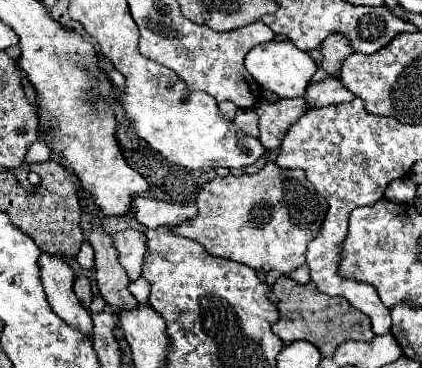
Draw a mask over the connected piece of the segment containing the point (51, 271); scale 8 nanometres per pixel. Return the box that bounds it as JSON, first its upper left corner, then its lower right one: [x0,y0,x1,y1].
[38,252,90,338]

